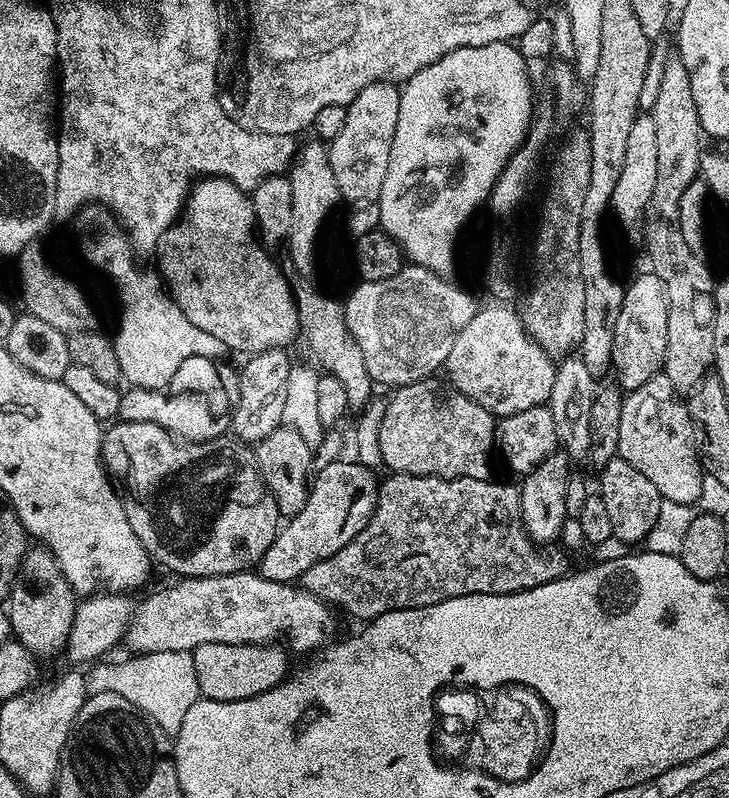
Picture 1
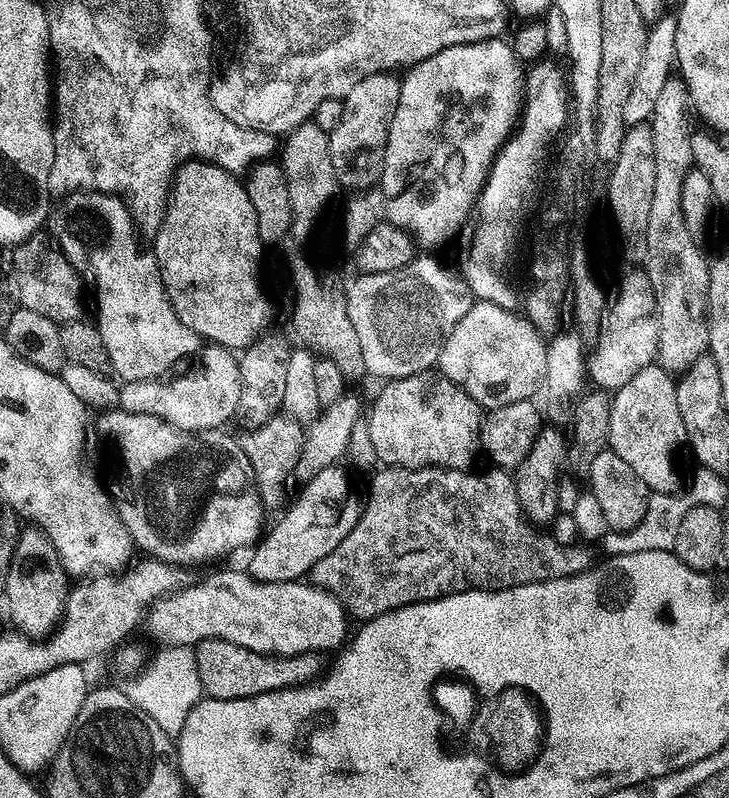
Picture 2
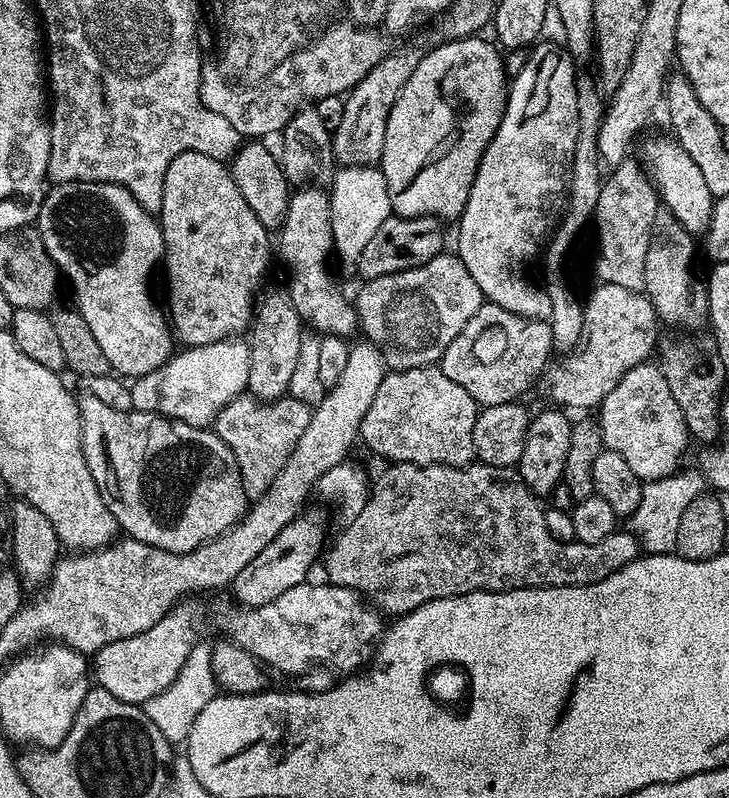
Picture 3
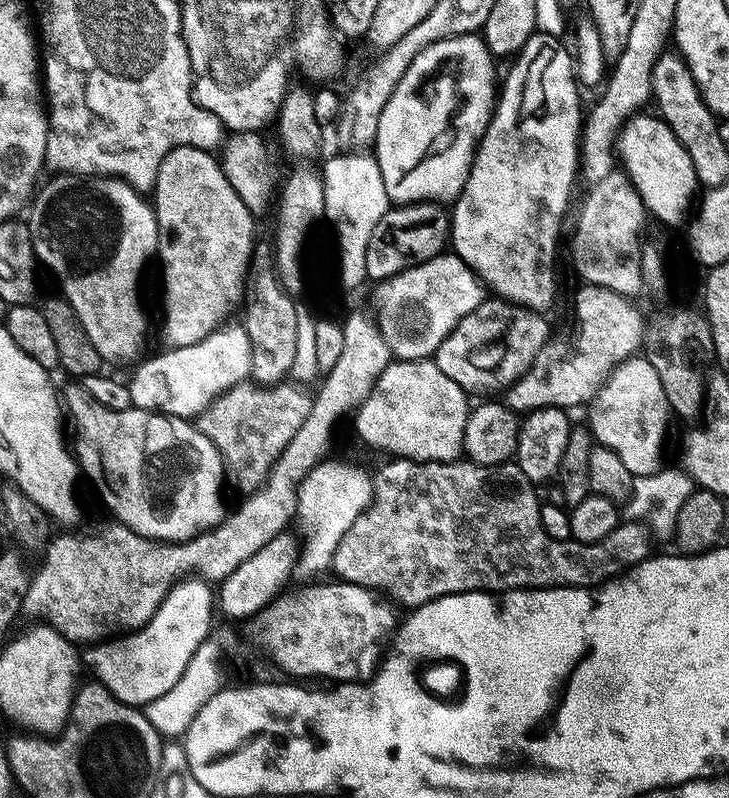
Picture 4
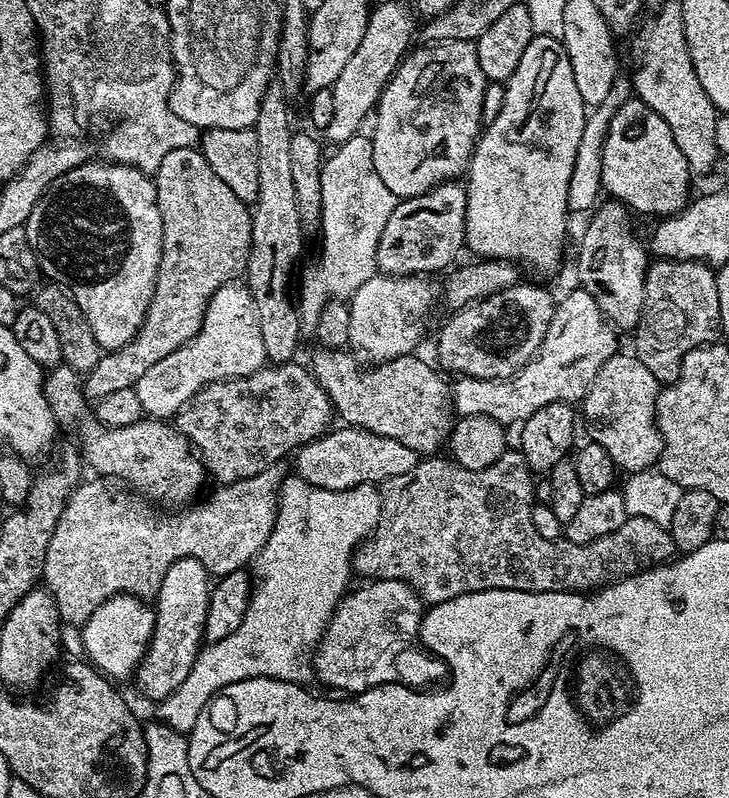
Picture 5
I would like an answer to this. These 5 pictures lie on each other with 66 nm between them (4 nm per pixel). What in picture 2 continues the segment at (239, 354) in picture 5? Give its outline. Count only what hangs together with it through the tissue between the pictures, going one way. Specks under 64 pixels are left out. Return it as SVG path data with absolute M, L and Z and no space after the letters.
M219 346L205 348L208 349L201 354L200 365L182 373L173 384L168 378L127 381L120 390L120 404L126 406L129 412L171 420L174 426L187 432L205 432L211 428L223 429L228 416L240 412L240 399L244 393L240 377L240 361L235 351Z

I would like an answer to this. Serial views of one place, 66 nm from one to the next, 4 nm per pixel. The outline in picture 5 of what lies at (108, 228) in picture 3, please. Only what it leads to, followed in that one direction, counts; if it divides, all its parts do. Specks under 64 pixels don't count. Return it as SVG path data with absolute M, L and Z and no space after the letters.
M89 162L59 176L30 210L24 229L39 271L78 302L78 310L86 314L101 349L115 350L136 337L148 313L162 258L162 214L156 201L156 185L147 171L129 164L103 163Z

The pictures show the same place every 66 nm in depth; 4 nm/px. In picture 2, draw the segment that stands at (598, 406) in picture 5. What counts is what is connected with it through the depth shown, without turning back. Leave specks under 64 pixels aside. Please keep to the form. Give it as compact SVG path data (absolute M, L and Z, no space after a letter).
M652 362L637 367L636 372L622 387L615 389L610 400L610 434L608 448L652 492L676 492L681 487L680 472L676 463L680 460L680 451L688 444L686 426L682 422L682 413L678 410L678 394L673 373Z

